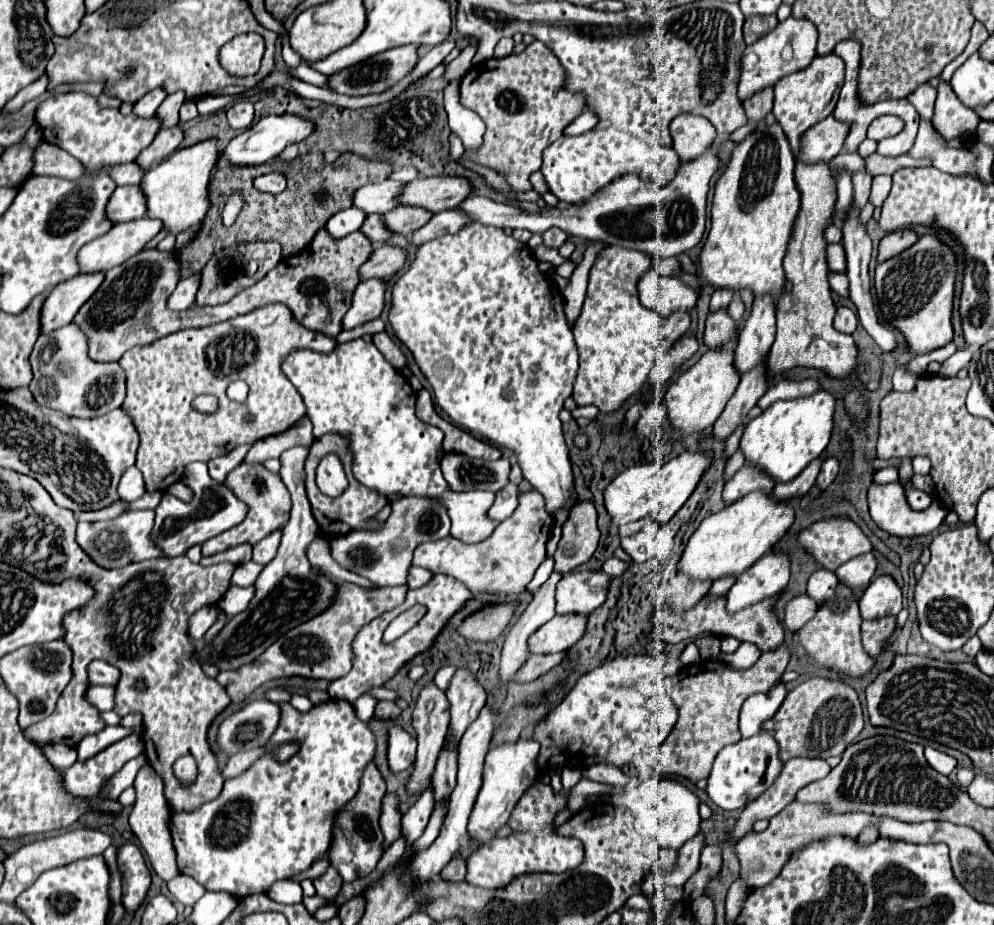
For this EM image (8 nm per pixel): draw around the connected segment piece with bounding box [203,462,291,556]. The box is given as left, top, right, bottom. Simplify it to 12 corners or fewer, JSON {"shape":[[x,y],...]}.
{"shape":[[239,464],[227,488],[249,504],[247,518],[203,542],[203,556],[257,544],[289,520],[279,474]]}

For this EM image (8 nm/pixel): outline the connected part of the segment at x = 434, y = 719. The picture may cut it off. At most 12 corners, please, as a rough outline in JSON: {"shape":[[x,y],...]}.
{"shape":[[431,682],[413,710],[417,760],[405,788],[429,788],[449,724],[449,702]]}

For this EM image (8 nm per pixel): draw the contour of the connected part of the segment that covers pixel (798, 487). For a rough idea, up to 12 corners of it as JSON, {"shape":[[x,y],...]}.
{"shape":[[823,456],[811,462],[795,482],[773,488],[775,498],[803,496],[817,480]]}

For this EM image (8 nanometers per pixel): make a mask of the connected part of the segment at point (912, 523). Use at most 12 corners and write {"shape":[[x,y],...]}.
{"shape":[[897,482],[871,484],[869,510],[881,530],[905,538],[943,524],[949,510],[935,497],[911,510]]}

